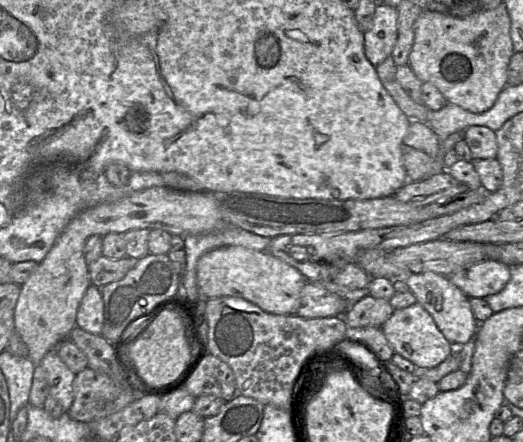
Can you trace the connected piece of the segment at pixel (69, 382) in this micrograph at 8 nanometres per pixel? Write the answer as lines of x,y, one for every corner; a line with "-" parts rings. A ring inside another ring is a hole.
50,351
39,365
47,375
49,396
61,405
63,412
67,412
74,399
73,381
76,376
60,359
56,351

